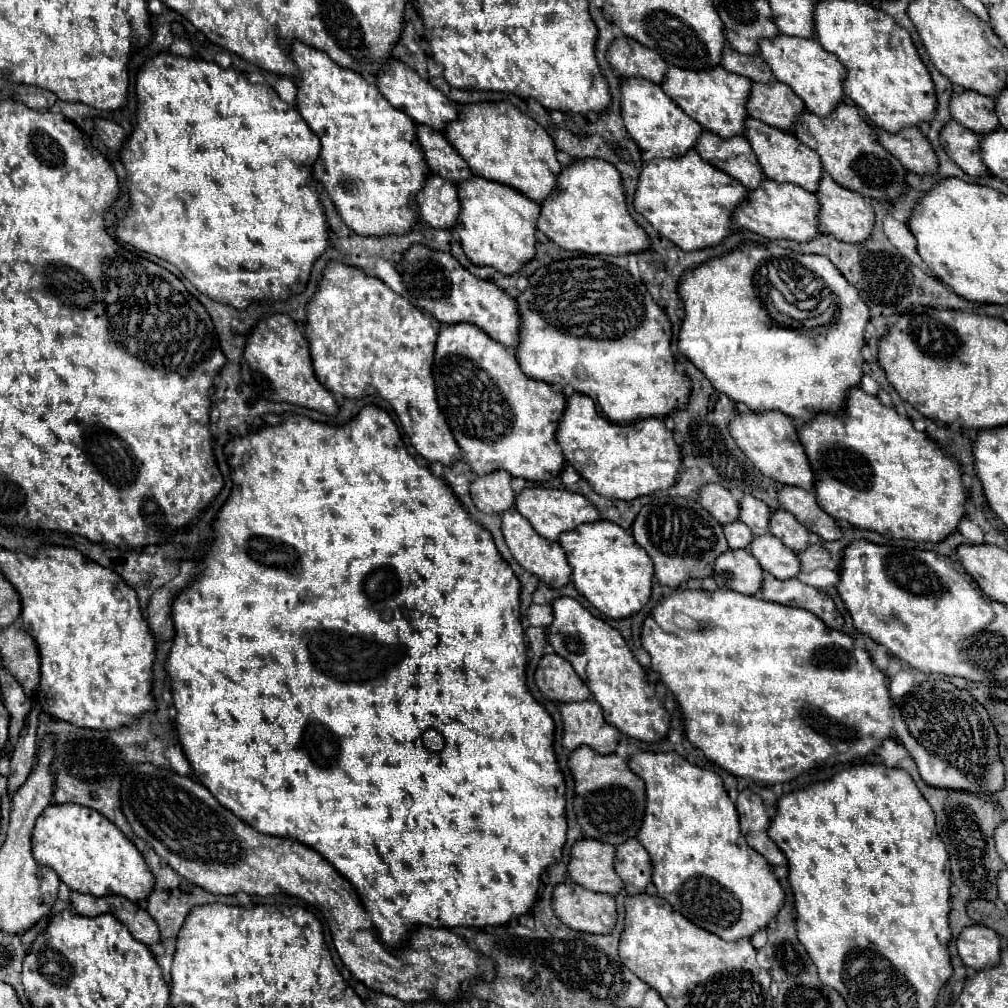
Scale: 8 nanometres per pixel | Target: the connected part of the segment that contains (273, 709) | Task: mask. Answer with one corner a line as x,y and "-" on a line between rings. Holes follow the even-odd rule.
365,406
357,418
343,426
329,426
321,422
313,422
303,416
291,416
279,426
267,426
259,432
233,438
225,452
229,456
231,464
231,478
233,478
233,490
225,506
219,510
215,520
215,540
207,550
205,556
205,568
199,570
199,576
195,582
191,582
185,590
185,594
177,596
173,602
173,620
175,620
175,642
167,660
167,672
173,680
173,704
177,708
177,736
181,738
181,748
197,776
197,780
221,802
225,804
235,816
239,816
243,822
253,826
255,830
279,836
279,838
291,838
297,840
313,850
317,850
325,860
329,860
337,872
341,872
361,894
361,902
371,916
379,936
389,946
401,946
409,940
409,932
417,926
431,926
431,928
457,928
457,926
503,926
511,920
517,920
525,916
537,900
537,890
541,882
541,874
555,862
563,858
563,846
567,840
567,818
565,818
565,778
561,772
561,766
557,762
555,750
553,750
553,738
555,738
555,722
549,716
549,712
533,698
533,694
527,688
525,680
525,664
527,664
527,644
525,644
525,632
521,626
521,612
519,612
519,596
521,590
515,586
515,610
513,610
513,570
511,566
499,556
495,542
483,526
473,522
469,514
461,508
459,500
455,498
453,490
441,480
435,478
433,472
425,466
419,466
415,458
405,448
405,442
395,426
395,422
389,418
389,414
377,406
-
307,592
309,598
301,602
301,594
-
403,606
409,608
411,620
403,616
-
427,728
435,728
445,738
445,748
441,752
429,752
423,746
423,732

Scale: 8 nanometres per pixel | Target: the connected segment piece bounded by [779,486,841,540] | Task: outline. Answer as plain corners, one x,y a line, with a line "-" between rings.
783,486
779,490
779,504
783,510
791,512
799,522
807,526
809,532
819,534
823,540
839,540
841,528
835,518
831,518
815,500
815,492

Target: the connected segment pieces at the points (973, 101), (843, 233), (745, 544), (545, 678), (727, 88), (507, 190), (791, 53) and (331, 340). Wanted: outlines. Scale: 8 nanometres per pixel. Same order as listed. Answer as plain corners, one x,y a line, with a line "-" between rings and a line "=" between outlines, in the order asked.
959,90
959,94
951,96
951,114
959,124
967,126
979,136
991,134
999,128
993,100
973,90
=
823,174
823,178
821,178
821,190
817,192
817,200
821,204
819,224
825,234
831,234
841,242
857,244
857,242
865,242
869,238
869,234
873,232
873,226
875,226
873,206
869,202
865,202
865,198
861,194
839,186
829,174
=
733,522
733,524
725,524
725,538
729,542
729,548
733,550
749,548
753,540
753,532
743,522
=
545,654
537,666
535,682
545,698
555,702
583,702
591,698
589,688
559,654
=
671,66
667,72
667,78
663,80
661,86
705,130
709,130
721,138
745,134
745,120
749,118
747,98
751,94
749,78
733,74
721,66
717,66
715,70
701,70
701,72
=
479,176
461,182
457,188
461,198
461,216
453,230
459,234
467,258
477,266
491,266
505,276
523,270
523,266
535,256
539,206
511,186
489,182
=
781,34
777,38
763,40
759,54
769,64
775,78
781,80
783,84
791,86
791,90
801,96
801,100
805,102
805,108
811,114
827,116
843,102
843,96
845,96
843,94
843,82
845,82
847,70
817,40
813,40
813,38
793,38
793,36
783,36
=
329,262
317,292
307,306
305,336
309,340
315,374
329,392
341,394
345,398
365,398
379,394
393,406
397,418
401,420
403,432
411,438
413,448
425,460
441,462
445,466
453,466
459,460
461,448
457,446
457,440
453,438
453,432
449,430
449,424
437,406
437,390
433,382
437,330
431,326
431,320
425,312
407,302
403,296
395,294
379,278
367,276
355,266

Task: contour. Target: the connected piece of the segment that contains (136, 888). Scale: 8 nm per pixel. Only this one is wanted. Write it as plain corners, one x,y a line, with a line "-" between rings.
53,804
37,820
33,832
33,854
37,862
51,866
71,890
105,896
119,894
131,902
149,898
155,876
137,852
135,844
105,816
77,804

